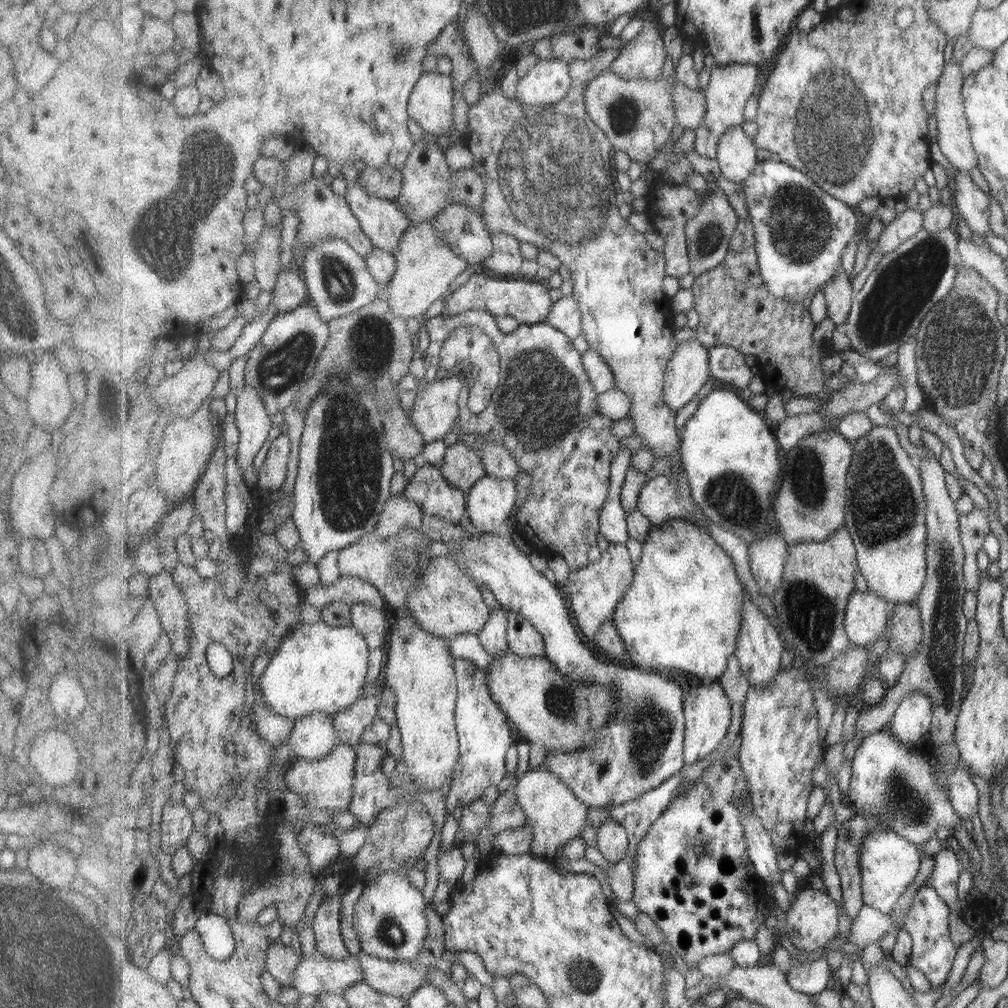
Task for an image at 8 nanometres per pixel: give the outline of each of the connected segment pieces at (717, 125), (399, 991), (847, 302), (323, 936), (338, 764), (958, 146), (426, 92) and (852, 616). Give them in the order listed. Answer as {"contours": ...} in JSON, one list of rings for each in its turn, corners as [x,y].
{"contours":[[[[716,65],[711,68],[711,75],[704,93],[707,95],[707,117],[704,124],[696,131],[695,148],[699,154],[716,159],[721,138],[732,128],[742,127],[746,119],[745,107],[749,98],[762,88],[759,85],[759,66],[747,65]]],[[[431,904],[427,905],[427,920],[429,926],[428,938],[426,939],[426,945],[421,950],[421,953],[417,958],[413,958],[411,962],[382,960],[378,957],[370,956],[369,954],[361,952],[359,959],[364,969],[365,979],[363,982],[367,982],[370,986],[373,986],[378,992],[382,994],[397,995],[399,998],[409,998],[419,988],[424,985],[428,985],[428,977],[438,968],[443,965],[443,956],[446,930],[443,917],[432,908]]],[[[845,270],[840,271],[839,276],[833,277],[822,291],[826,296],[827,317],[835,325],[843,325],[847,322],[851,312],[856,292],[851,285],[851,277],[845,275]]],[[[341,895],[321,902],[312,921],[315,929],[316,948],[332,960],[344,960],[350,956],[341,930]]],[[[340,744],[325,758],[291,761],[285,772],[287,787],[301,796],[308,809],[321,808],[328,814],[343,814],[349,811],[353,802],[357,760],[355,747]]],[[[952,58],[944,67],[943,76],[936,83],[935,118],[938,121],[937,142],[940,149],[951,161],[954,170],[969,172],[971,168],[979,168],[979,154],[975,150],[971,137],[970,125],[966,116],[965,101],[963,98],[964,76],[962,62]]],[[[425,72],[415,85],[408,102],[408,114],[423,130],[435,138],[453,130],[455,85],[451,74]]],[[[856,591],[845,613],[845,630],[852,644],[870,646],[887,631],[893,604],[871,593]]]]}

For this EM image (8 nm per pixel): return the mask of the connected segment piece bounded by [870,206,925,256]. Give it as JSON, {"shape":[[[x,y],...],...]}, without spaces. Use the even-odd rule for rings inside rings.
{"shape":[[[907,208],[900,215],[895,217],[892,222],[887,224],[887,228],[883,230],[883,234],[879,236],[879,244],[871,249],[872,252],[880,251],[883,256],[893,251],[907,240],[913,238],[921,229],[925,222],[921,208]]]}

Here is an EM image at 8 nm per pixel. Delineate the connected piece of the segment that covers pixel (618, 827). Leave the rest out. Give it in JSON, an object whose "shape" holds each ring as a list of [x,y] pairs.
{"shape":[[[607,820],[596,828],[597,847],[615,864],[629,854],[630,838],[627,829],[619,822]]]}

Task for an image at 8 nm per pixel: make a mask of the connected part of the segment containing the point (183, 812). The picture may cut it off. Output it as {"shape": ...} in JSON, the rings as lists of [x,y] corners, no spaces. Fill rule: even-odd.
{"shape":[[[168,797],[161,809],[165,810],[167,820],[163,820],[163,824],[159,826],[160,838],[163,838],[160,844],[163,846],[163,853],[170,855],[170,865],[173,865],[175,850],[179,850],[183,844],[186,844],[186,839],[193,834],[195,827],[190,810],[182,803],[172,804]]]}

